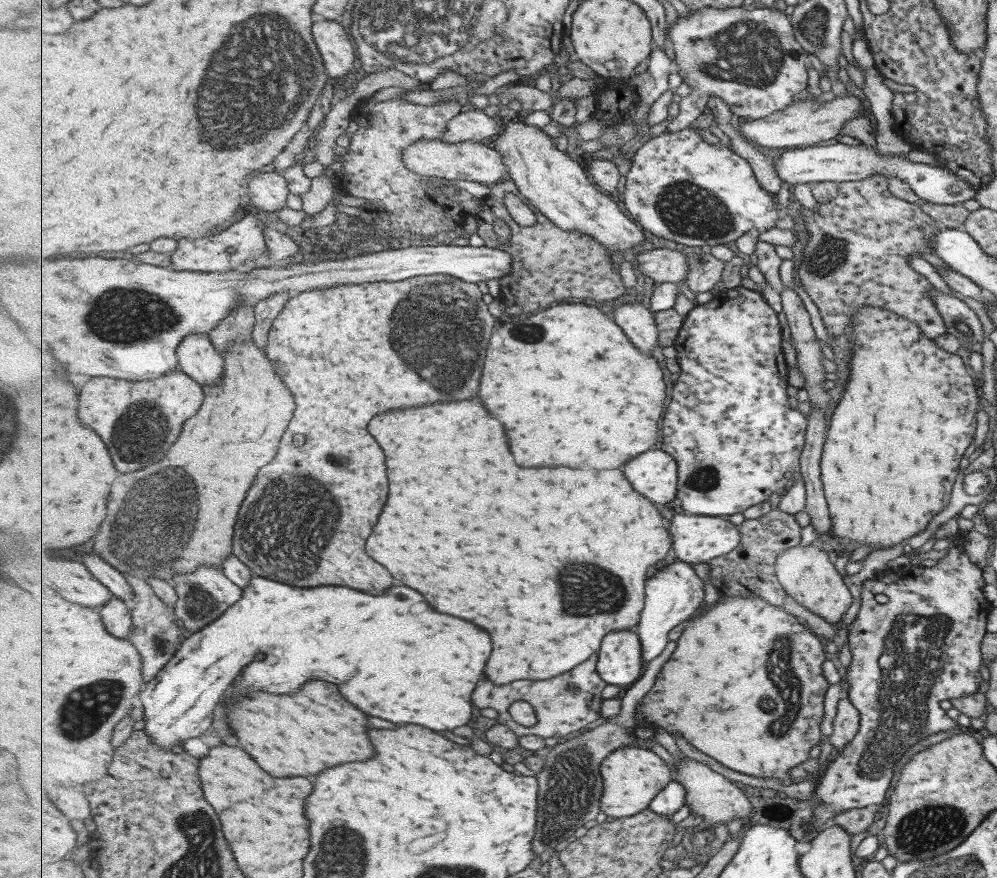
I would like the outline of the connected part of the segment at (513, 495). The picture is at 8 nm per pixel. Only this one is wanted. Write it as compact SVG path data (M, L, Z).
M475 400L433 404L411 410L397 410L381 414L371 422L371 434L387 450L387 466L391 474L391 498L381 514L375 534L367 542L367 552L371 558L381 562L403 580L405 586L423 590L427 600L443 614L459 614L459 618L471 618L477 626L483 626L495 638L495 654L487 666L487 676L495 684L509 684L515 680L547 680L573 670L575 666L587 662L602 650L603 638L617 630L633 630L641 622L641 612L645 610L645 584L649 574L663 568L667 554L673 548L669 530L663 524L663 516L657 506L633 490L629 480L621 470L571 470L571 468L521 468L515 464L509 450L509 440L505 428L495 420L489 410Z

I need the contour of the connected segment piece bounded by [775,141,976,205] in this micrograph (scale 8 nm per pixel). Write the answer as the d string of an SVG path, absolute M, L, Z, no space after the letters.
M831 141L791 149L775 159L775 172L781 176L781 181L788 183L789 186L827 181L838 184L839 182L862 180L871 175L883 175L885 178L899 177L919 199L940 205L957 205L974 198L976 193L975 189L961 181L961 178L957 178L955 174L951 174L944 166L911 162L907 159L906 153L879 154L877 146L867 147L862 143L847 146Z

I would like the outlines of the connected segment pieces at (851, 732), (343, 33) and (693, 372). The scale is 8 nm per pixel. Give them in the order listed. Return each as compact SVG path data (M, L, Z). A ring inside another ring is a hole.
M847 698L837 701L836 714L832 722L832 733L828 736L827 746L839 752L858 732L859 714Z
M339 20L314 22L314 40L323 54L323 62L332 78L345 77L355 64L355 44L350 32L345 30Z
M738 287L728 289L714 294L711 302L707 304L697 304L685 316L685 322L681 327L681 332L673 346L677 350L676 364L680 366L680 375L673 387L673 402L667 408L667 418L663 422L663 451L674 455L678 460L678 498L686 513L727 517L732 514L745 512L751 506L769 502L773 494L783 496L789 492L795 482L799 480L799 450L803 443L803 430L805 430L805 416L799 410L791 406L791 396L789 396L789 372L783 346L781 346L781 324L777 318L777 312L766 303L760 292ZM787 472L794 473L792 478L787 478Z

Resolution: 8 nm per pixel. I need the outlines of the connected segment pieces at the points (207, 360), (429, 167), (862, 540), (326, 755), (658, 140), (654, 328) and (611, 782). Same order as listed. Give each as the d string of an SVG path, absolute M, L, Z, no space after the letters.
M191 334L179 344L178 355L180 360L180 370L195 378L201 387L217 387L222 384L223 376L226 373L226 359L223 354L215 348L210 334Z
M419 140L403 150L403 161L409 170L423 177L440 177L447 180L463 180L487 186L502 183L509 176L509 167L503 155L493 144L463 141L447 143L445 140Z
M863 308L859 314L855 314L855 330L849 334L849 341L852 344L849 360L847 386L845 392L837 404L837 408L831 414L829 427L825 432L825 445L820 457L820 481L822 491L828 508L830 526L833 527L833 538L837 538L837 544L845 552L855 551L858 546L871 544L872 548L891 548L893 544L899 544L917 532L925 530L931 518L941 512L949 502L951 484L959 474L959 462L965 449L971 443L975 434L976 420L974 418L977 398L973 387L973 380L967 373L963 361L957 353L949 353L940 349L933 339L923 336L919 328L897 314L879 310L879 308Z
M313 680L293 696L273 696L257 692L255 696L231 700L229 719L235 736L239 736L238 746L243 746L263 766L263 770L275 774L277 778L317 776L327 768L347 762L365 762L377 756L377 750L369 738L369 714L343 698L339 688L331 682Z
M689 128L676 133L664 132L647 140L637 150L626 175L622 197L635 222L652 234L685 246L713 247L735 242L753 229L759 229L761 232L772 229L775 222L785 215L785 209L774 208L776 195L761 186L754 167L731 146L705 142L701 134Z
M637 301L627 302L614 309L614 321L626 331L631 342L645 354L658 355L659 329L652 310Z
M626 745L613 751L603 761L601 774L604 786L601 810L617 819L634 817L649 809L651 801L674 780L669 764L653 749L646 746Z

